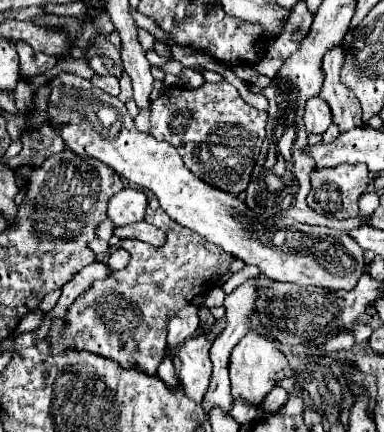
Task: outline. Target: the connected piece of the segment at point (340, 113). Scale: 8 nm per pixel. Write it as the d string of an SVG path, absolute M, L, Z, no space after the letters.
M332 47L326 51L322 59L324 83L320 89L320 97L330 105L334 123L338 123L340 131L348 131L362 125L362 109L352 89L342 85L340 69L344 65L344 53L340 47Z

